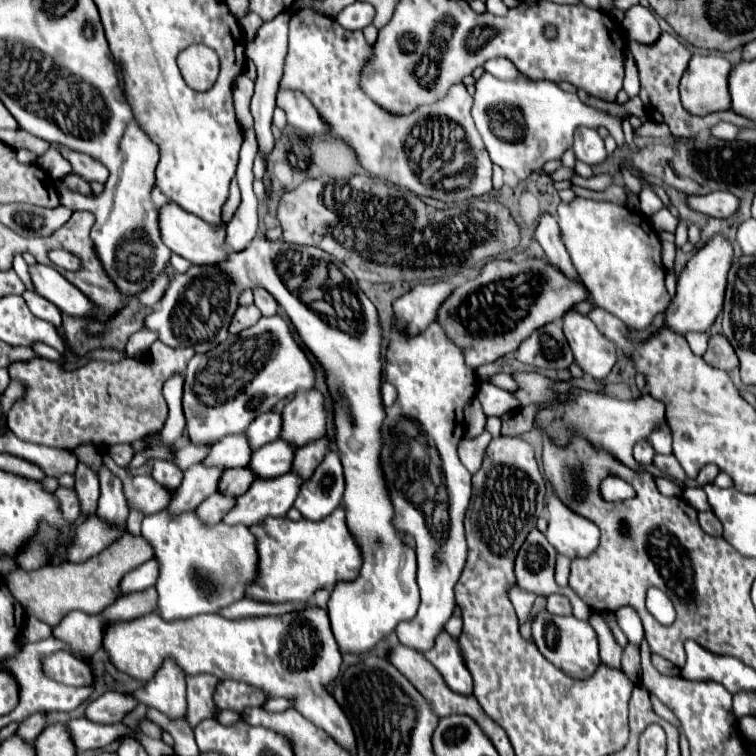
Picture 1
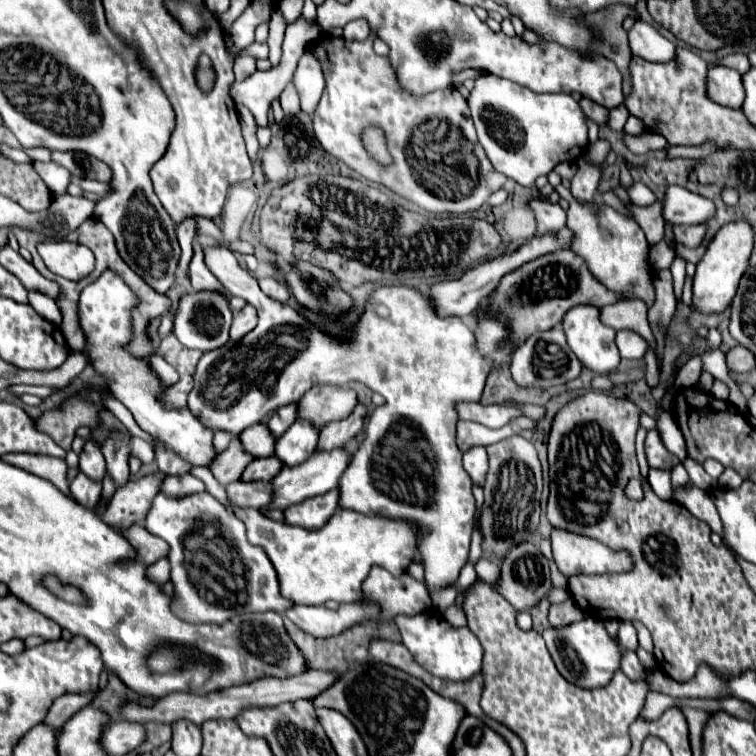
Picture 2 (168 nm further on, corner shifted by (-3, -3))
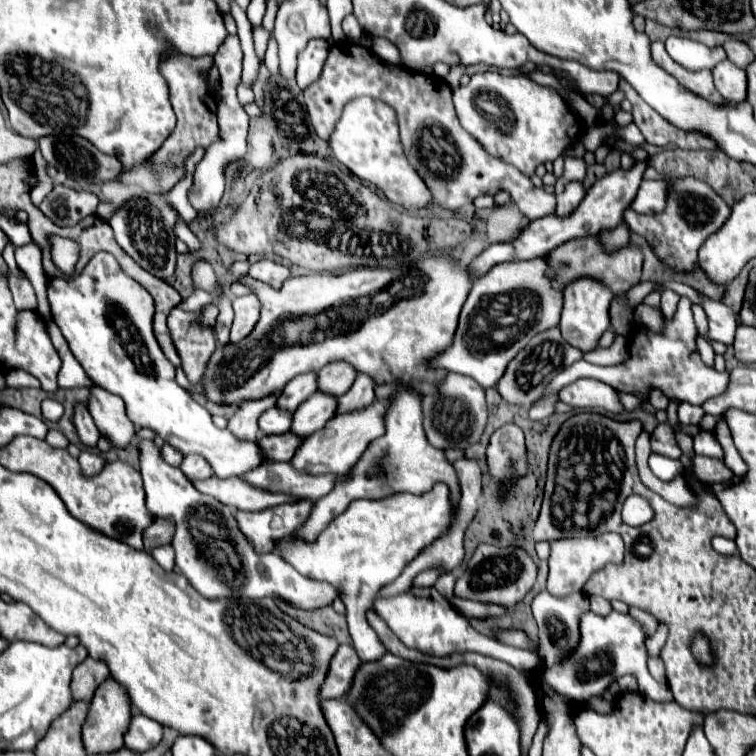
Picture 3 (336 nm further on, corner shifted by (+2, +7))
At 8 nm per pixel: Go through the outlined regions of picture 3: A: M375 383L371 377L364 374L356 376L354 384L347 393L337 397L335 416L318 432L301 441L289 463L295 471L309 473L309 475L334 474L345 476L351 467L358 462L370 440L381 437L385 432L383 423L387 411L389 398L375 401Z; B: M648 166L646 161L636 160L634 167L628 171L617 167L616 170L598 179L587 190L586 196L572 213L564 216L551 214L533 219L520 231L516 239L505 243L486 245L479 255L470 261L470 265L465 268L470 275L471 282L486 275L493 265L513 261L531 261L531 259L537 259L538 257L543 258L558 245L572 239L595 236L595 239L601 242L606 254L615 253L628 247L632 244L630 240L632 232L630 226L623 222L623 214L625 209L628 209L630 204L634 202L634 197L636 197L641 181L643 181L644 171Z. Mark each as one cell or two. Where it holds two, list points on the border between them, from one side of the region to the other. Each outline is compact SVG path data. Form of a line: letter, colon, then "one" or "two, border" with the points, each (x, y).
A: two, border (373, 403), (357, 410), (335, 415)
B: two, border (622, 222), (612, 228), (603, 228), (594, 235)

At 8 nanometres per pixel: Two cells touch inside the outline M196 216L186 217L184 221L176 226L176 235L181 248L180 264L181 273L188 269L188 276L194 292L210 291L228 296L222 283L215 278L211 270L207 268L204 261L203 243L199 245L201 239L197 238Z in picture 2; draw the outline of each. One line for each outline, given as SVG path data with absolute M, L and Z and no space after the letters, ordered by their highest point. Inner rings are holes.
M196 216L186 217L184 221L178 226L176 226L176 235L178 238L178 243L181 248L180 264L181 273L185 273L188 268L191 258L193 258L193 248L192 244L198 237Z
M197 238L192 244L193 258L191 258L188 266L188 276L194 292L210 291L214 293L221 293L228 296L227 291L223 288L222 283L215 278L211 270L207 268L204 261L203 243L199 245L201 239Z

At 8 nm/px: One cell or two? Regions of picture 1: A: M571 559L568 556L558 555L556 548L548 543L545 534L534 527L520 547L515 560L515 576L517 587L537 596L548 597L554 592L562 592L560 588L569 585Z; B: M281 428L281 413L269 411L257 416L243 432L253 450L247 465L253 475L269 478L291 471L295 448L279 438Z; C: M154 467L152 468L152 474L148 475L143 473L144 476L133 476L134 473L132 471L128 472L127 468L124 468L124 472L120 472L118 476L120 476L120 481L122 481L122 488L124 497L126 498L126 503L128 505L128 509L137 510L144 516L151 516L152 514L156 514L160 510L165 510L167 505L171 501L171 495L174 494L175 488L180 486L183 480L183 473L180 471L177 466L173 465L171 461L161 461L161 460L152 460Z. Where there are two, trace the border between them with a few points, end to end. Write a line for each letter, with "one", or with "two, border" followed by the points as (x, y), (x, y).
A: two, border (557, 554), (554, 565), (554, 581), (560, 587)
B: two, border (278, 436), (274, 441), (265, 443), (253, 451)
C: two, border (150, 476), (162, 485), (173, 492)

